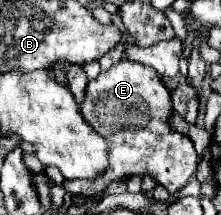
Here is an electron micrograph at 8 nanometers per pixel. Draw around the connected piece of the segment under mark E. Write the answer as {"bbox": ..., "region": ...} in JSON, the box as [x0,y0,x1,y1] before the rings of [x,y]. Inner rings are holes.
{"bbox":[63,60,199,196],"region":[[[121,60],[107,72],[101,72],[87,84],[85,100],[81,102],[81,116],[97,134],[105,138],[109,148],[109,164],[95,180],[63,180],[65,192],[71,196],[91,196],[105,190],[113,180],[133,174],[149,174],[159,186],[165,186],[169,194],[175,194],[187,186],[189,178],[197,170],[199,158],[193,142],[171,130],[171,110],[171,94],[153,68]]]}

